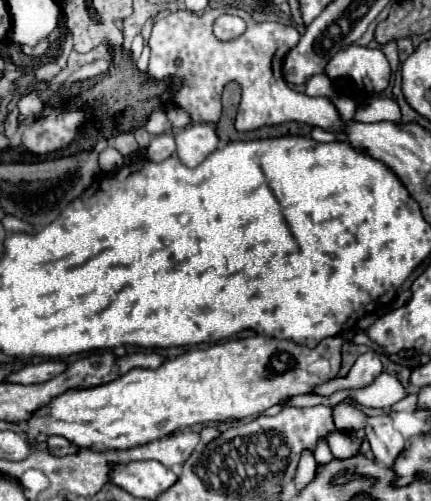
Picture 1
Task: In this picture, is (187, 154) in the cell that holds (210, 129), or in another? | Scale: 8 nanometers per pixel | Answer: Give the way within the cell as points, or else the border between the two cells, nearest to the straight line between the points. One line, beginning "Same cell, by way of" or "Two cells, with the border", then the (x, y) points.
Same cell, by way of (191, 136)

